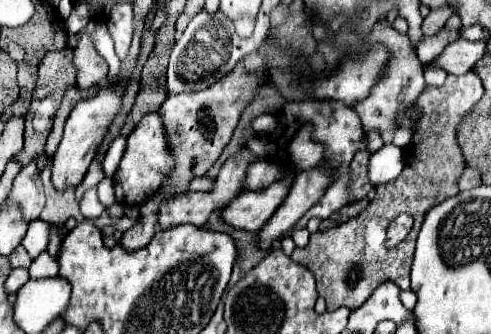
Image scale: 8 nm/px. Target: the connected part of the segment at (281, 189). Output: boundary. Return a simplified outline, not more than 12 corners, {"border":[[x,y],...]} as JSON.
{"border":[[294,179],[244,191],[222,211],[238,229],[260,231]]}

